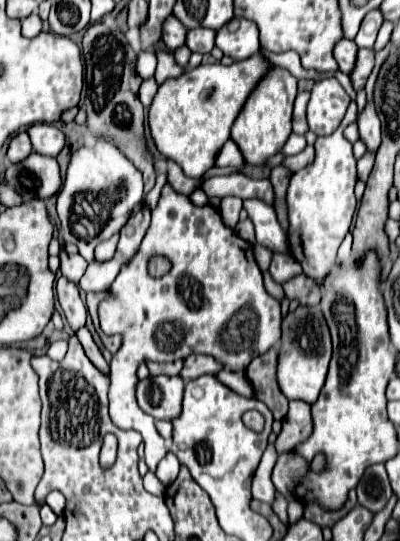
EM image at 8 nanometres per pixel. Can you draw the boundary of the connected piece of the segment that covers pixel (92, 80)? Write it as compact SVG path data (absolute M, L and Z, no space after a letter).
M92 23L82 39L82 55L86 61L86 113L88 129L96 139L110 139L122 153L144 173L144 195L156 185L156 169L144 135L144 109L138 99L142 77L136 71L138 53L130 47L122 31Z

